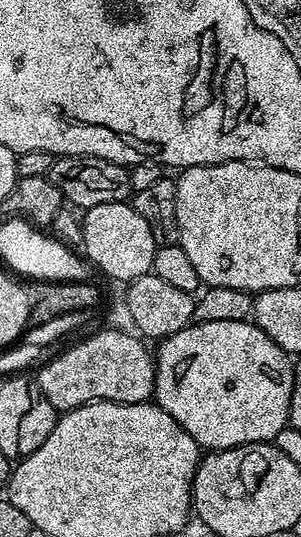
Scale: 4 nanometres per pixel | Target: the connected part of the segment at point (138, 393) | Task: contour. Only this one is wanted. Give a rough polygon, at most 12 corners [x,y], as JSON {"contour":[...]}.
{"contour":[[101,329],[34,375],[57,413],[147,403],[156,360],[128,329]]}

